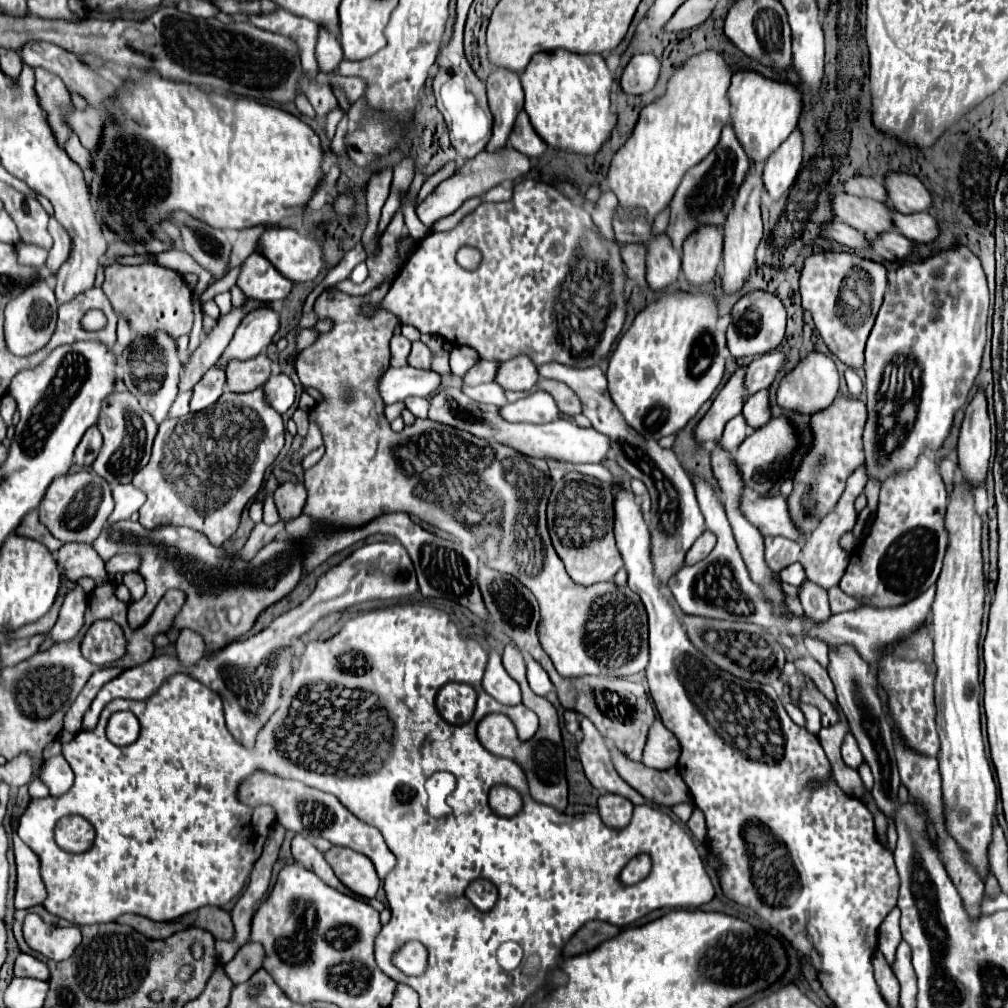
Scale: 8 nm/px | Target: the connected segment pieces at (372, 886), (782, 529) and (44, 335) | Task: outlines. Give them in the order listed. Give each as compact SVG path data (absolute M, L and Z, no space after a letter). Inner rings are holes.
M332 846L328 852L324 852L324 858L326 860L330 858L330 866L334 874L338 874L338 880L342 880L342 884L346 884L348 890L364 898L376 896L380 878L374 870L374 864L366 856L350 848Z
M746 490L746 494L742 494L742 514L754 522L762 536L786 536L802 542L800 530L790 520L784 496L756 496L752 490Z
M38 274L38 278L34 278L34 282L22 294L18 294L18 298L12 298L4 310L4 318L4 334L10 352L28 356L40 350L50 340L56 328L56 296L46 278Z

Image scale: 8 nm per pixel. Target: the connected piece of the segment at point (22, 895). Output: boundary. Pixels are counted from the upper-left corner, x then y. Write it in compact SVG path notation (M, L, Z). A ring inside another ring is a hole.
M14 834L14 858L16 858L16 896L14 908L26 910L30 906L42 904L46 890L40 878L40 860L38 856Z

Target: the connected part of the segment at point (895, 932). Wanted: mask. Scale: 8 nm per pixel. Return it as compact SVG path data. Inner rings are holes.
M894 908L890 910L890 914L884 918L884 922L880 924L880 952L884 954L884 958L888 960L888 964L894 962L894 954L896 954L896 946L900 944L902 936L900 936L900 910Z

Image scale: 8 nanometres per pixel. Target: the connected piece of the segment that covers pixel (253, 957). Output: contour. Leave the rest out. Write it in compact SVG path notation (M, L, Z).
M248 942L238 950L238 954L230 962L222 964L222 968L234 984L240 984L262 968L262 958L264 958L264 948L256 942Z

